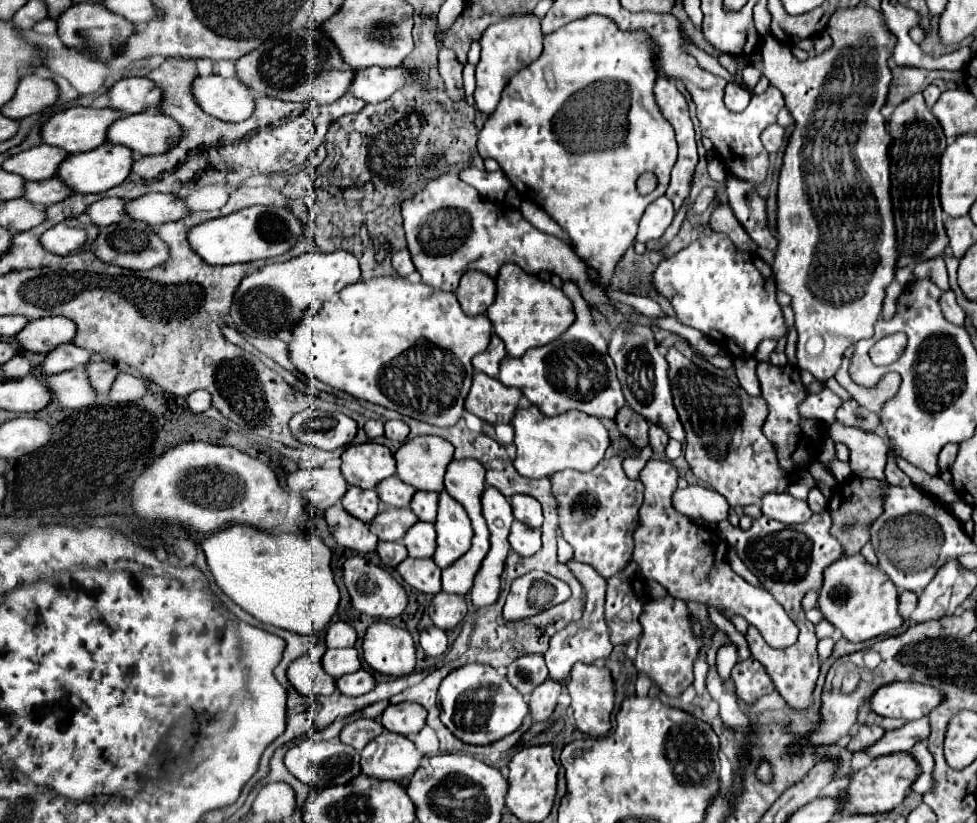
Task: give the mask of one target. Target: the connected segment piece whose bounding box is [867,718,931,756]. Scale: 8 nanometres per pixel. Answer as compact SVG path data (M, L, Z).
M927 718L913 720L913 722L907 722L899 730L885 732L885 736L877 744L873 744L873 748L869 748L867 752L873 754L873 756L885 756L885 754L893 754L893 752L905 752L905 750L911 750L917 742L927 740L929 732L931 732L931 726L929 726Z

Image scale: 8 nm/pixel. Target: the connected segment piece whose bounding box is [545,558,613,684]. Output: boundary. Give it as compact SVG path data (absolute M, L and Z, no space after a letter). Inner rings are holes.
M573 558L567 562L567 566L575 574L575 578L583 584L585 594L587 594L587 602L585 602L585 610L583 610L581 620L569 624L565 630L557 632L557 636L553 636L551 646L545 654L545 662L547 662L547 668L549 668L549 678L555 680L555 682L561 682L561 684L567 682L567 676L569 676L575 662L593 664L593 660L607 658L613 650L613 646L609 642L609 630L607 630L607 624L605 624L605 614L603 614L605 612L605 578L599 576L587 564L581 564Z

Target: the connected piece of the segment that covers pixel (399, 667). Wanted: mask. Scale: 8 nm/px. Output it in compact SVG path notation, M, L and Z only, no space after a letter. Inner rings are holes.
M375 622L363 638L363 660L379 674L401 678L415 670L415 646L407 630Z

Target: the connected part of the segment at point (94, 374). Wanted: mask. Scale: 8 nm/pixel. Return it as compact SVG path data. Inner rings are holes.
M89 362L85 366L85 372L89 376L89 384L93 386L93 390L97 394L107 394L111 384L113 384L113 380L115 380L115 376L119 374L117 366L111 364L111 362L99 362L99 364Z

